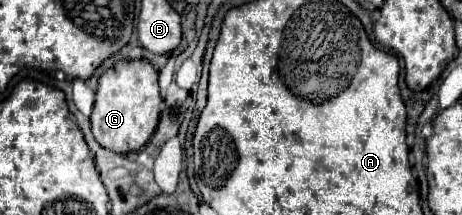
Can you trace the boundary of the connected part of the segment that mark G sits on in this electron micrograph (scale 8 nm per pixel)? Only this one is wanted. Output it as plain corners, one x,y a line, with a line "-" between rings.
145,59
119,61
99,79
91,115
93,137
101,147
109,151
121,155
135,153
143,149
151,139
151,135
155,133
159,123
159,107
161,107
161,95
159,95
155,67

